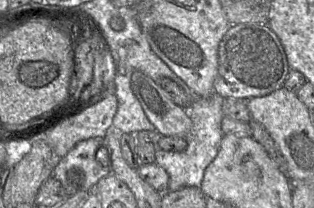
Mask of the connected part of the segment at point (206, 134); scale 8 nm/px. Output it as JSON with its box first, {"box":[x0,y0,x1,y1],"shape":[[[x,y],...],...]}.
{"box":[155,92,224,192],"shape":[[[213,92],[205,97],[194,95],[188,111],[192,121],[192,127],[189,133],[184,137],[187,147],[182,152],[164,151],[155,144],[155,163],[166,170],[169,175],[167,191],[173,192],[187,186],[199,187],[203,180],[204,172],[207,166],[215,159],[218,154],[223,132],[221,122],[224,117],[222,112],[223,97]]]}

